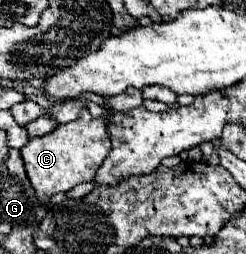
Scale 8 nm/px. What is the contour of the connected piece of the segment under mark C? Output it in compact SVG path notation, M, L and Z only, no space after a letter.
M87 108L79 112L79 118L67 124L59 124L53 132L33 138L23 146L23 162L27 178L35 190L35 196L41 204L47 204L49 198L57 192L69 192L77 184L91 182L97 168L111 150L107 124L103 118L93 118Z

